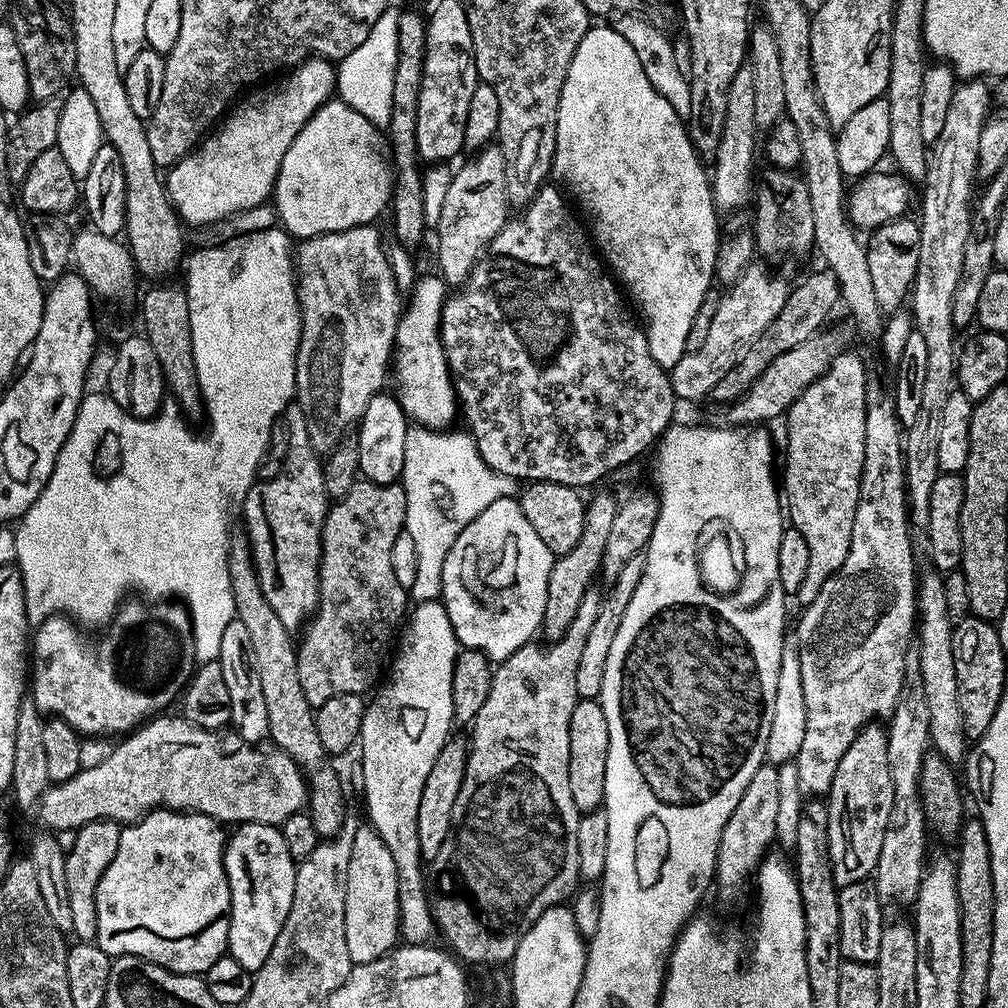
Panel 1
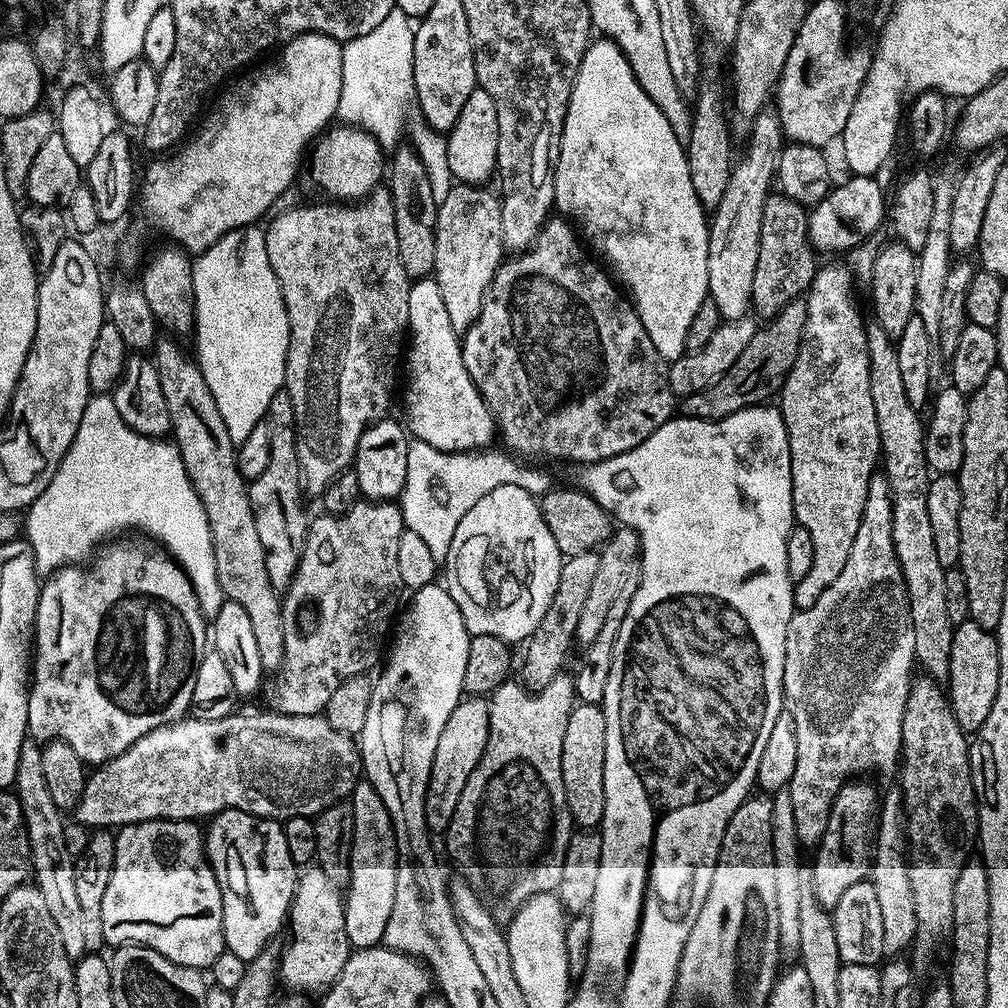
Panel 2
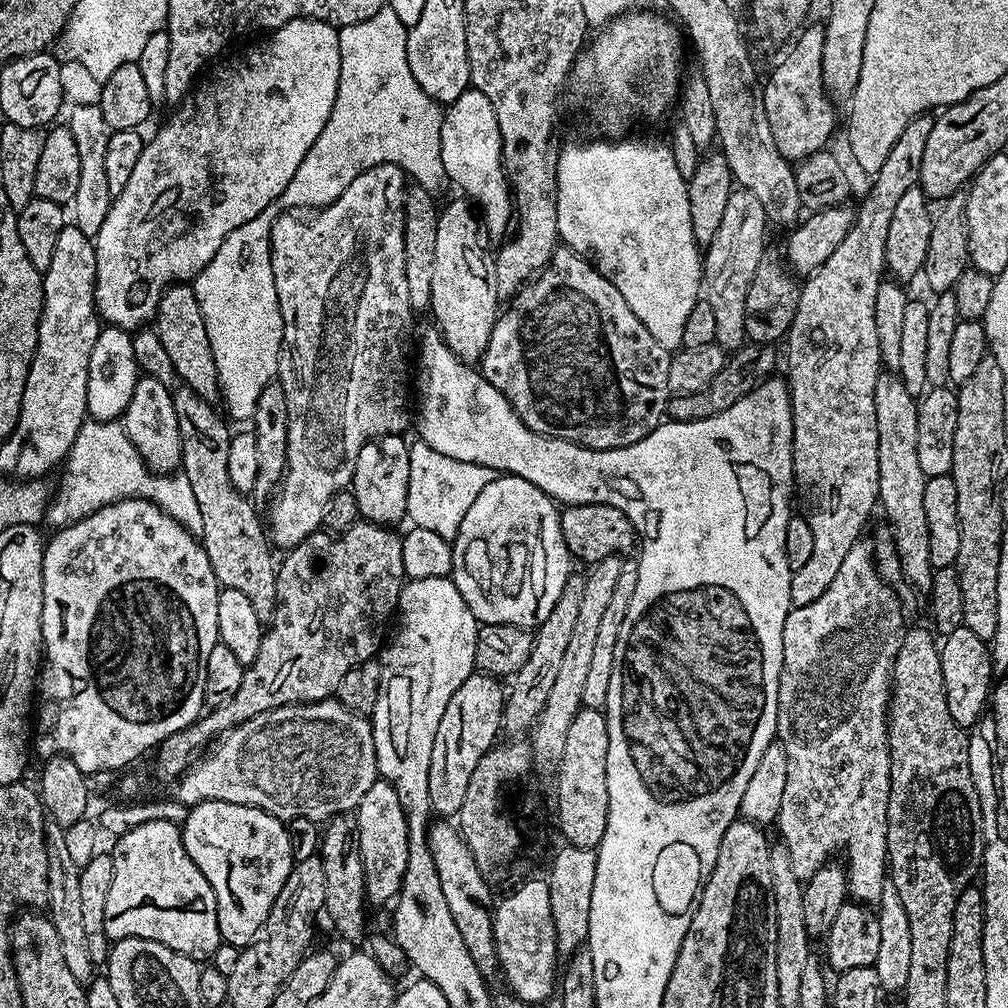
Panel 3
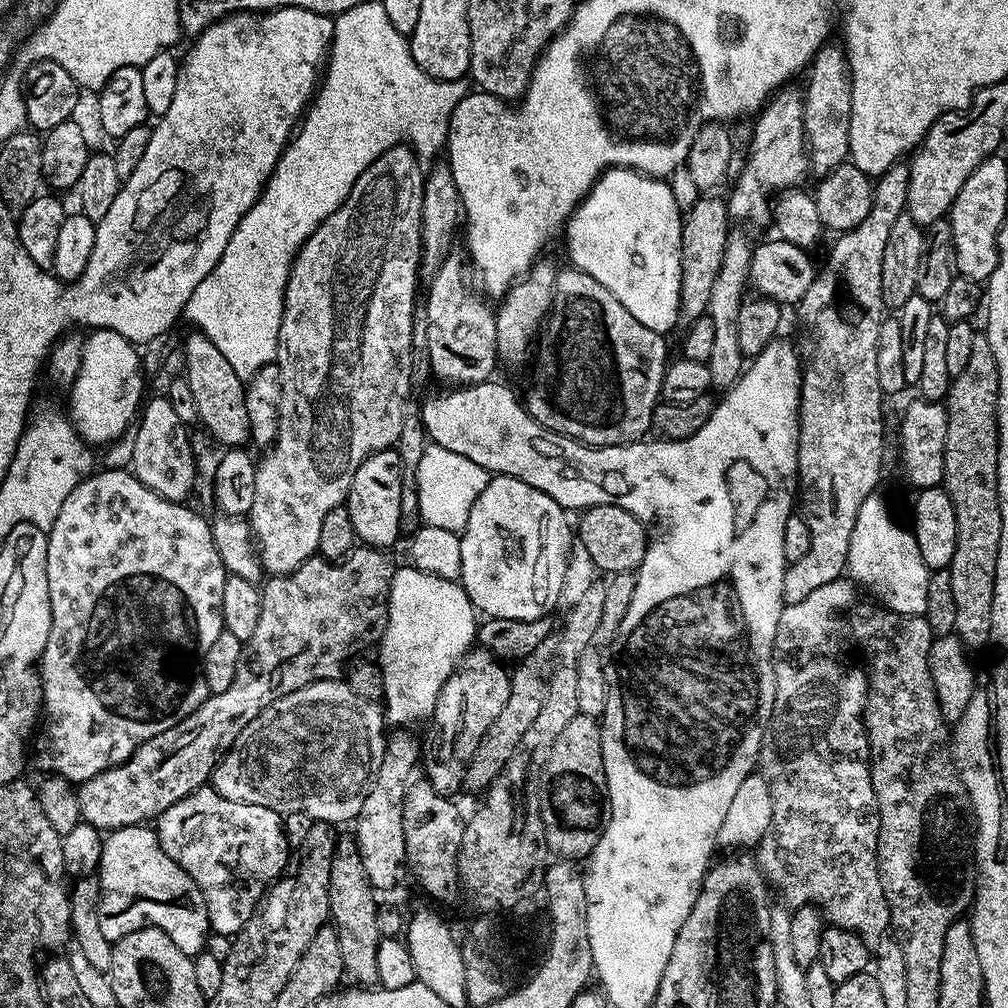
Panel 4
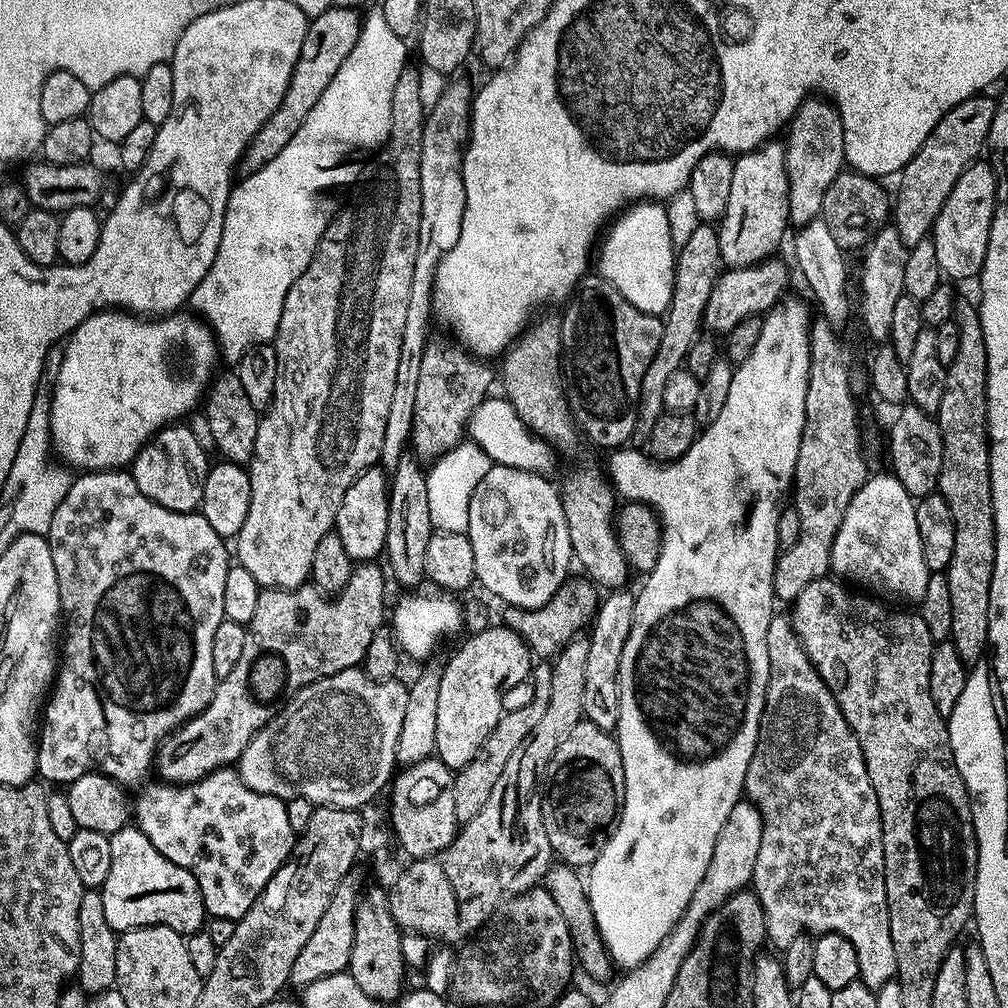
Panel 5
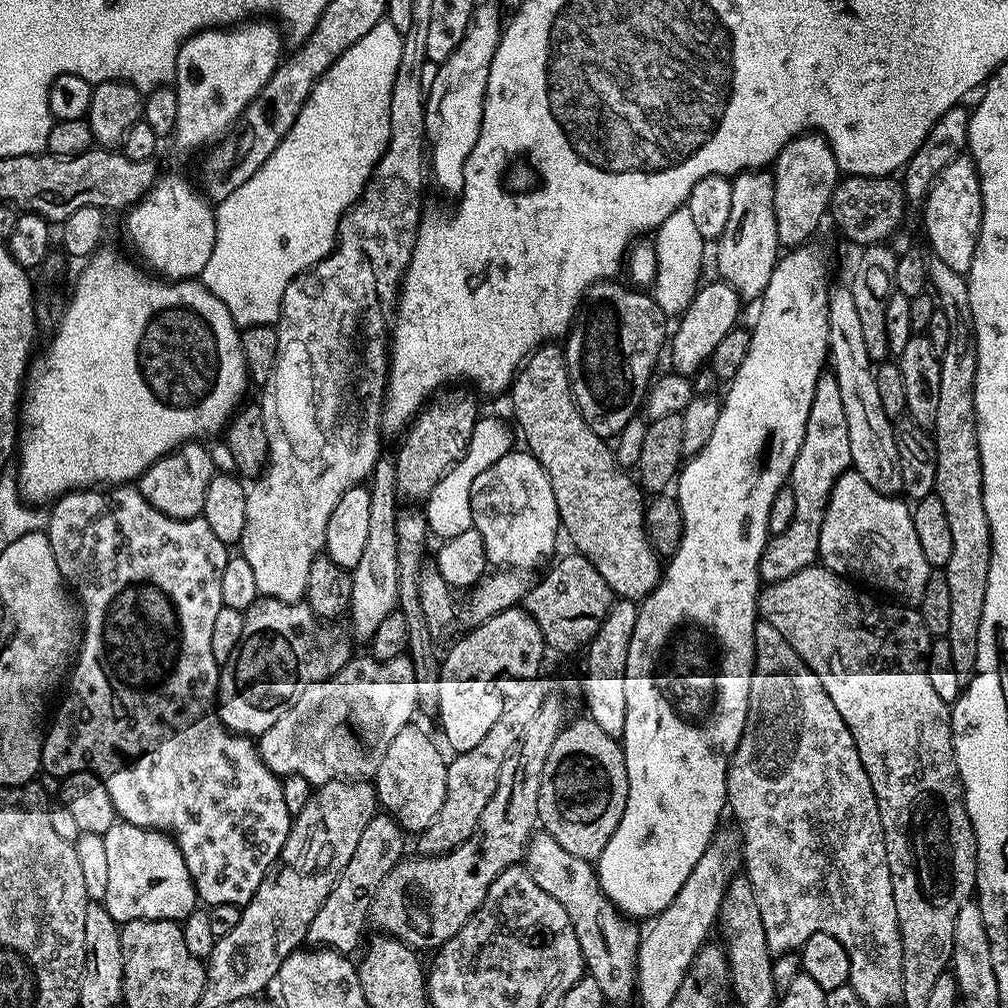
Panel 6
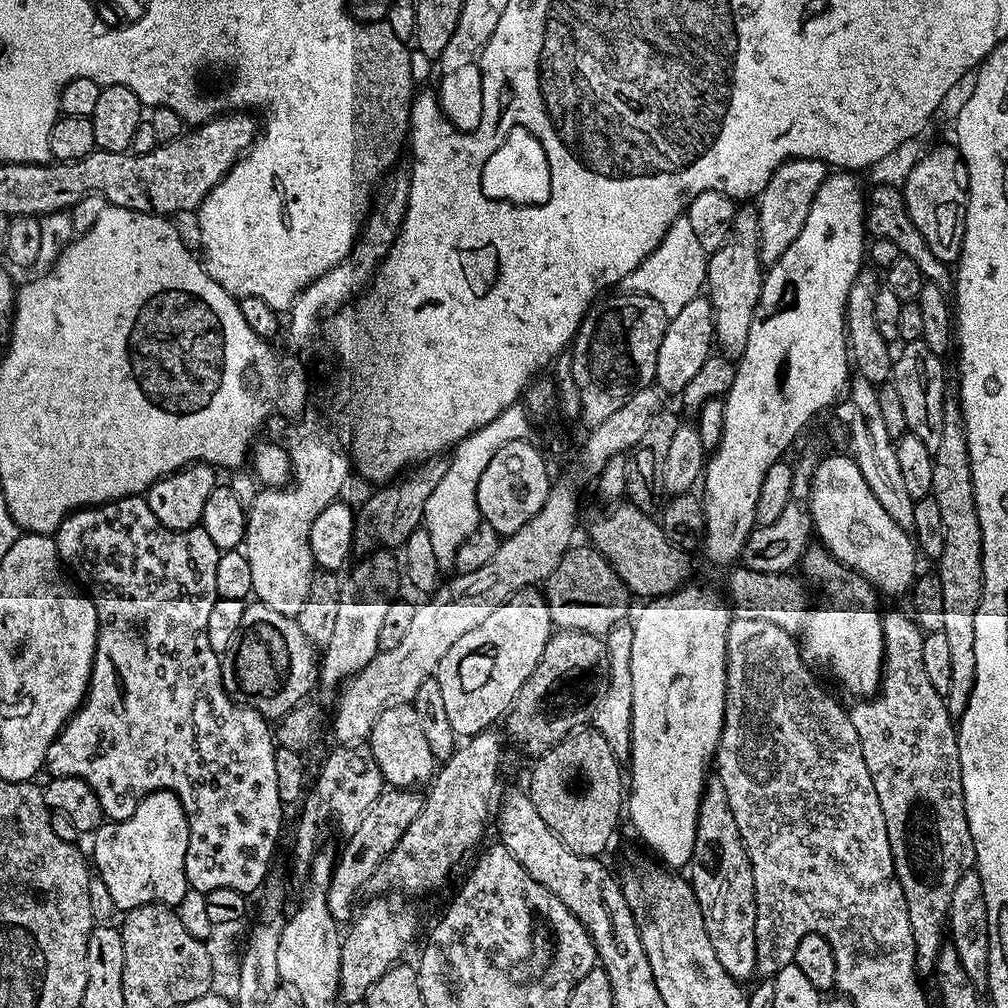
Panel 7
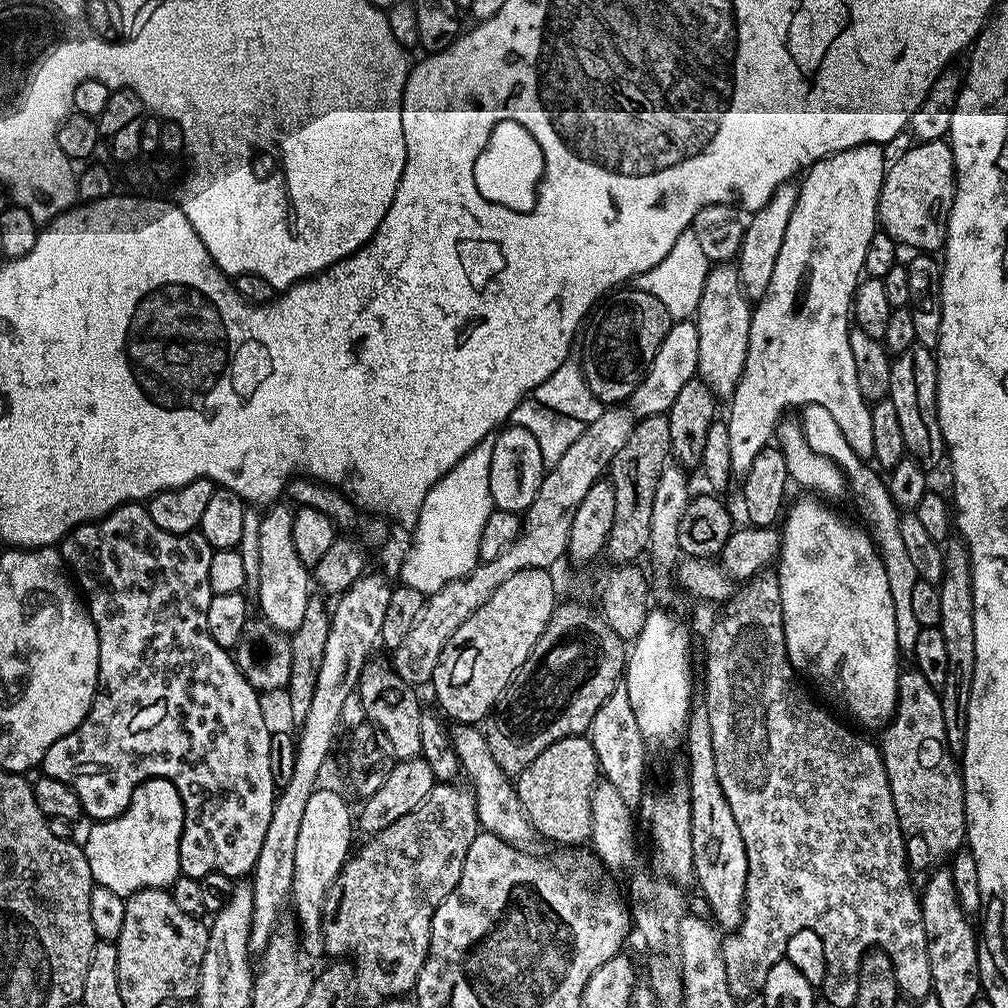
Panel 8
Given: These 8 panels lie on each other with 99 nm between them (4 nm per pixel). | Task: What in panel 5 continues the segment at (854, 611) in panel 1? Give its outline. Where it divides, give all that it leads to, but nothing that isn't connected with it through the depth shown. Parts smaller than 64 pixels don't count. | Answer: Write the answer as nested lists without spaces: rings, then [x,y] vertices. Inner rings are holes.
[[[773,615],[770,630],[766,630],[766,650],[770,653],[770,682],[754,758],[746,766],[744,779],[744,796],[762,814],[762,847],[754,861],[750,888],[762,902],[767,939],[777,950],[804,933],[842,934],[858,950],[860,981],[875,990],[896,979],[896,959],[886,902],[880,807],[862,758],[862,746],[858,746],[858,738],[810,662],[787,615]]]

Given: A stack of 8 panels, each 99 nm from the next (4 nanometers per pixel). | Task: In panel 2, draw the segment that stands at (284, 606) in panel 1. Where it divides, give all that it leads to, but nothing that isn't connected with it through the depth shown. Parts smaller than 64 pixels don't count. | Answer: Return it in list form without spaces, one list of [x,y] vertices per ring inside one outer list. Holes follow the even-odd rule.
[[[287,390],[270,398],[266,423],[270,430],[270,463],[258,479],[248,484],[248,497],[254,510],[254,526],[258,526],[258,538],[266,554],[266,574],[270,574],[270,582],[277,590],[284,590],[296,573],[310,523],[310,516],[304,513],[304,504],[300,501],[302,481],[296,449],[294,402],[290,402]]]

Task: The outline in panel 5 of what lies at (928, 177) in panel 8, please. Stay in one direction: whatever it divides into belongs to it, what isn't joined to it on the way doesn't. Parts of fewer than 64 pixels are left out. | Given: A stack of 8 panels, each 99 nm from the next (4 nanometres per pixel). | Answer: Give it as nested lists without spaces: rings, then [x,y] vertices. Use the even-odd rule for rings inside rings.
[[[981,158],[961,174],[958,182],[954,182],[954,190],[950,190],[950,198],[946,198],[932,227],[930,238],[938,253],[938,266],[949,281],[975,281],[979,277],[986,258],[986,246],[990,242],[995,209],[996,170],[987,159]]]

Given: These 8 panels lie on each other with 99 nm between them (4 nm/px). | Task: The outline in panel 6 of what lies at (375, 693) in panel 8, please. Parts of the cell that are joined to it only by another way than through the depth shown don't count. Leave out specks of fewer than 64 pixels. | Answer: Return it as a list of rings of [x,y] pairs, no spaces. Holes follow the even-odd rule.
[[[409,726],[394,734],[374,777],[379,807],[384,807],[381,809],[398,821],[408,834],[423,832],[438,818],[438,810],[442,810],[446,798],[448,773],[446,756],[436,749],[435,742],[422,729],[416,727]]]

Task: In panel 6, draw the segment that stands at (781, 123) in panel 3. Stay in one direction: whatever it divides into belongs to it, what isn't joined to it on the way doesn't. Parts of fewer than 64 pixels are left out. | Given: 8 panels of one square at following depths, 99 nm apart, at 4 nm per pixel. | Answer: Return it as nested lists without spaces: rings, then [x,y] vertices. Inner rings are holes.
[[[749,170],[739,172],[731,177],[734,195],[730,201],[730,219],[726,221],[726,230],[722,230],[719,240],[715,241],[716,268],[719,279],[729,284],[741,301],[759,301],[770,282],[770,274],[774,274],[781,244],[778,242],[778,226],[774,222],[774,182],[768,170]]]

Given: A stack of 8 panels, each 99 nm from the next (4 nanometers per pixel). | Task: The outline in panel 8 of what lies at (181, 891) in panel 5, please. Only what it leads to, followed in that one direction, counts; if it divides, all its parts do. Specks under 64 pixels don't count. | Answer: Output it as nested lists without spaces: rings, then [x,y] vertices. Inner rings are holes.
[[[162,778],[144,780],[134,790],[126,810],[109,820],[91,825],[88,837],[82,840],[86,862],[90,862],[90,874],[97,885],[127,898],[144,888],[171,889],[172,883],[182,875],[180,871],[180,839],[184,837],[184,803],[174,782]]]

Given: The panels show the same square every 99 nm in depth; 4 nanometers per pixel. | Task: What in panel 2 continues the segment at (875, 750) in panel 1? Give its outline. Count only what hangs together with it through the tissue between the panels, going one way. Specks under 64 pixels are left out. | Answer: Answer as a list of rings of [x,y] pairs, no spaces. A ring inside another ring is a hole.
[[[853,778],[840,787],[828,815],[826,830],[814,848],[816,861],[812,864],[810,887],[822,907],[829,910],[838,906],[842,894],[846,894],[854,882],[865,879],[870,872],[874,829],[882,800],[878,792],[876,796],[875,786],[864,780],[867,779]]]

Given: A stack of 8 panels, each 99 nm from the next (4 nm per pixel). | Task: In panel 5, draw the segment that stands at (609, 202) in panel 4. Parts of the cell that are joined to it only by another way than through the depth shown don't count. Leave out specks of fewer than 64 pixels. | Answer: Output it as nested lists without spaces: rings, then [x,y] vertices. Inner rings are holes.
[[[637,202],[623,209],[611,221],[607,232],[598,244],[599,275],[613,284],[618,294],[630,302],[630,306],[651,316],[663,317],[674,290],[677,254],[670,238],[670,222],[666,218],[665,205],[660,202]]]

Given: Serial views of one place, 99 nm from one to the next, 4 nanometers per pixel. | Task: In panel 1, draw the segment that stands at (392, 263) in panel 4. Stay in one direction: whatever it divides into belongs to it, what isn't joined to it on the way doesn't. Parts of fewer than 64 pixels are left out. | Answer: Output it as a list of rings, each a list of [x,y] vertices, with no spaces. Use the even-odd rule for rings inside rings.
[[[375,223],[356,224],[353,228],[341,232],[324,232],[321,236],[312,236],[309,240],[300,240],[294,248],[294,275],[296,277],[296,300],[300,304],[300,344],[296,347],[296,394],[295,403],[302,406],[302,414],[306,414],[306,430],[310,434],[310,442],[315,452],[327,454],[339,446],[345,439],[348,427],[359,425],[366,406],[370,406],[370,398],[381,395],[384,379],[390,376],[390,361],[394,356],[396,343],[396,327],[402,319],[402,289],[396,285],[392,273],[392,261],[389,253],[384,252],[384,240],[376,229]]]

